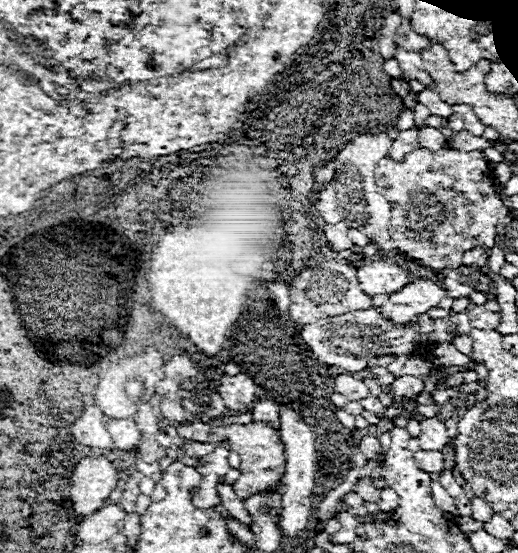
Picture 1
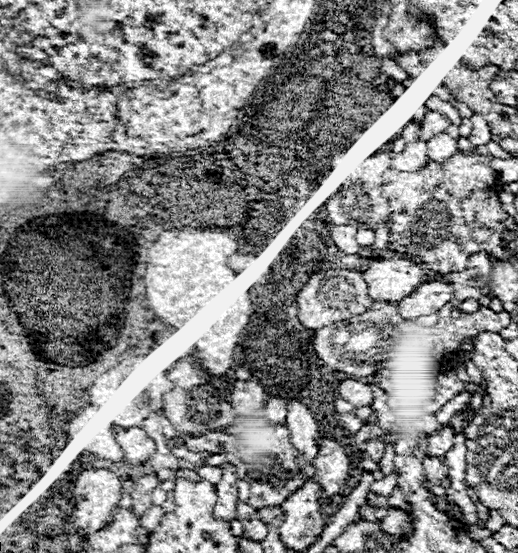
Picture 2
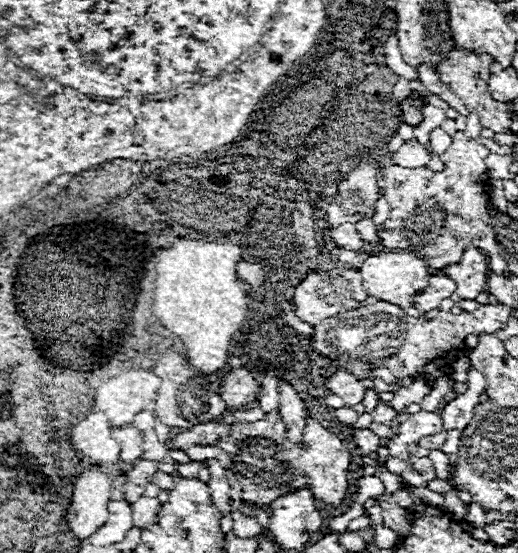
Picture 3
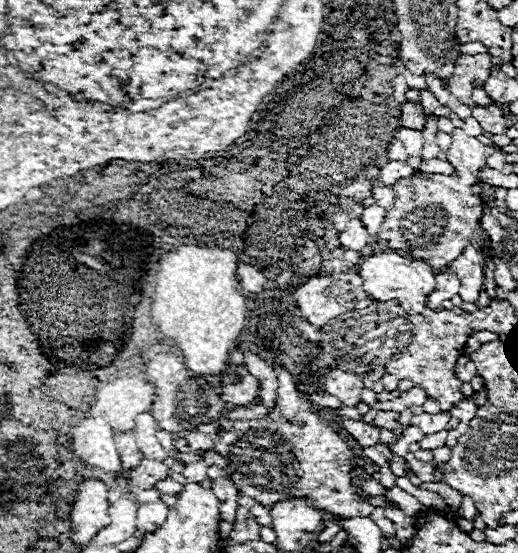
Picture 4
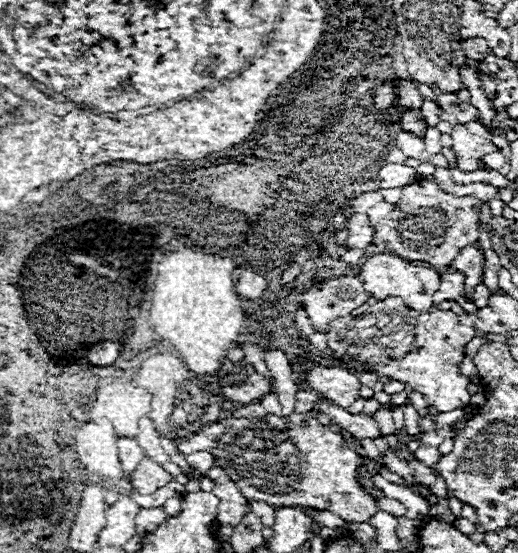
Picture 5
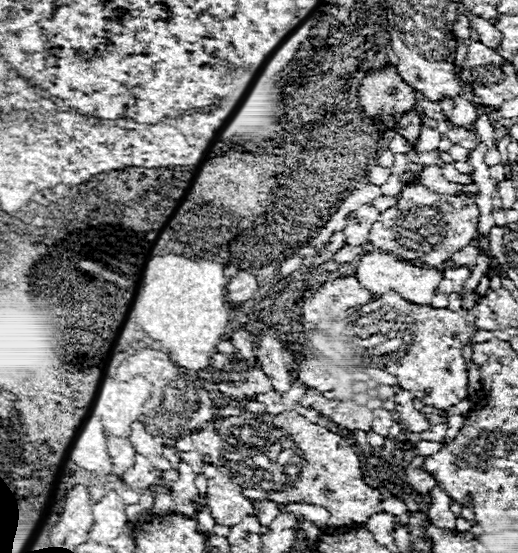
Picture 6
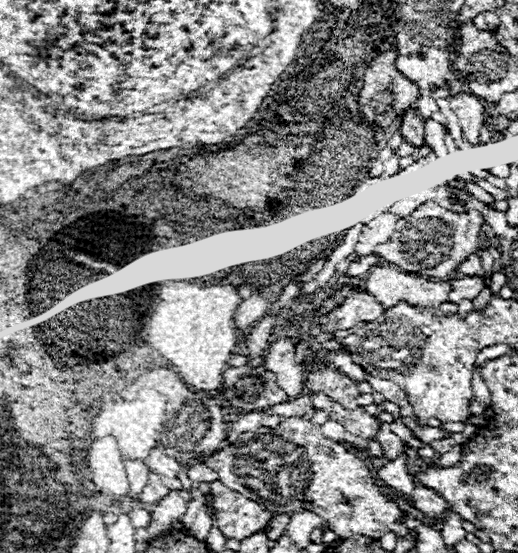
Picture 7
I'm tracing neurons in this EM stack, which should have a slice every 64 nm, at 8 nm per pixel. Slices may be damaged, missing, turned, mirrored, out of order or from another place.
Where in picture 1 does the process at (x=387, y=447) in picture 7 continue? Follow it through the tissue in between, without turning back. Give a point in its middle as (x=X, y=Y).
(x=372, y=404)

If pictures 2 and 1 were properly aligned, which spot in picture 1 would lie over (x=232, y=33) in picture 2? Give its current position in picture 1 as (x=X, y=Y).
(x=237, y=38)

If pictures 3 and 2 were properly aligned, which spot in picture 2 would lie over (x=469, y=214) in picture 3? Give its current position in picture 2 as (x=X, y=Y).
(x=476, y=220)

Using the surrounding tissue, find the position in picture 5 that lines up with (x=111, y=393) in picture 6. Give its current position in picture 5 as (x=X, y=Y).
(x=123, y=400)

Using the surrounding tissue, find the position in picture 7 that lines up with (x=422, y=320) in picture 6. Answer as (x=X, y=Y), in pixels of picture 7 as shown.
(x=429, y=333)

